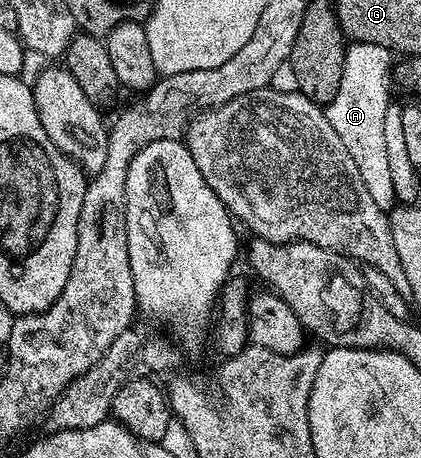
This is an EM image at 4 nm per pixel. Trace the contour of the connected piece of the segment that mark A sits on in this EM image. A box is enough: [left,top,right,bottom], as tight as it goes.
[325,41,396,212]

